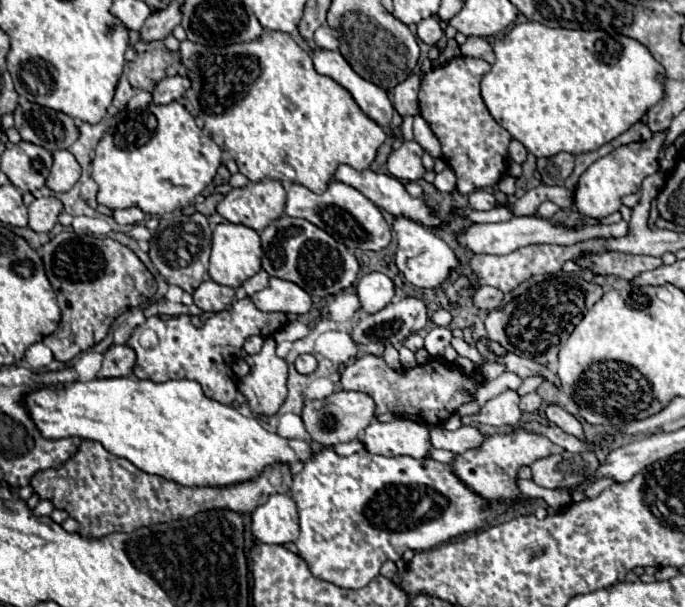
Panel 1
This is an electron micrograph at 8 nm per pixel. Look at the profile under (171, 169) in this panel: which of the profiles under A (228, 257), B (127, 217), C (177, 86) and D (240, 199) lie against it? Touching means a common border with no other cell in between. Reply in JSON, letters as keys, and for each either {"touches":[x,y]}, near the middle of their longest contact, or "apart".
{"A":"apart","B":{"touches":[132,206]},"C":{"touches":[164,104]},"D":"apart"}

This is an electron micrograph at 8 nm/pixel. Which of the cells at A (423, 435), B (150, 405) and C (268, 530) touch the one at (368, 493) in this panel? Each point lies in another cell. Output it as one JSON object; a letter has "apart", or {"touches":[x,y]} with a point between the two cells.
{"A":{"touches":[395,455]},"B":{"touches":[310,456]},"C":{"touches":[297,514]}}

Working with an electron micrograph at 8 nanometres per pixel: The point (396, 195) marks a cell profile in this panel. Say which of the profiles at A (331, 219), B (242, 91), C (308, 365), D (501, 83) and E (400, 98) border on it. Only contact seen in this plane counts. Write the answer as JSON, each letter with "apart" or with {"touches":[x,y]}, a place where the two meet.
{"A":{"touches":[357,190]},"B":{"touches":[349,166]},"C":"apart","D":"apart","E":"apart"}

